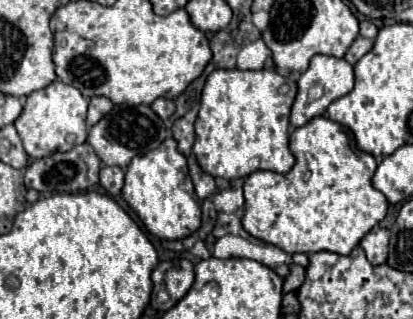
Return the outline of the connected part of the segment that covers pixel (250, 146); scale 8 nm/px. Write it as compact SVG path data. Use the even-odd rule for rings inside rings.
M216 69L208 75L202 99L200 99L200 111L196 119L196 143L194 143L194 155L198 159L198 165L210 173L212 177L220 179L240 179L248 177L254 171L276 171L286 173L296 163L288 139L290 139L290 107L296 99L296 83L288 77L282 77L274 69L260 69L260 71L240 71L240 69Z

